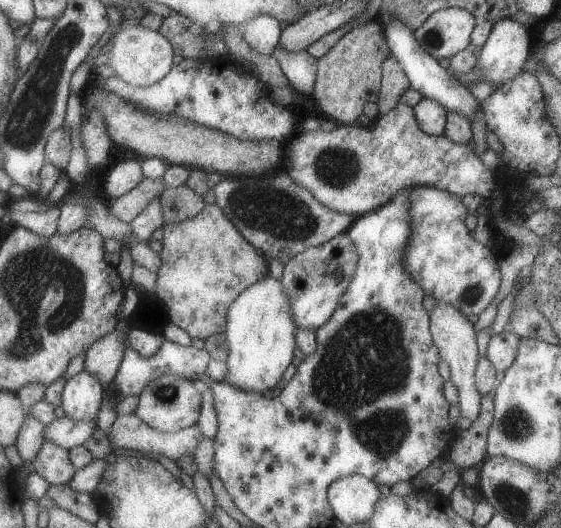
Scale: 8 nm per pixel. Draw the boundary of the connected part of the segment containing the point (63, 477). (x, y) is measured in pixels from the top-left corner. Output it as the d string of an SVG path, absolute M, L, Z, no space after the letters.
M52 441L42 443L40 451L32 460L31 465L49 485L68 483L75 471L75 467L70 463L68 451L56 447Z

